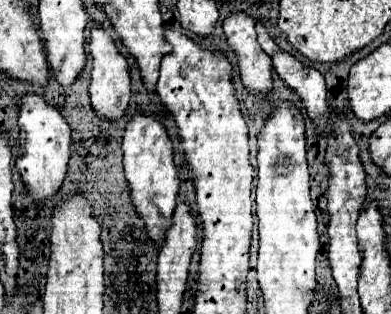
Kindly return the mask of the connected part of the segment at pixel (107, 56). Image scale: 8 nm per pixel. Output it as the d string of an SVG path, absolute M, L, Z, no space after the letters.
M94 27L90 35L90 55L92 55L92 79L90 79L90 103L98 117L108 121L118 121L126 115L130 105L130 71L126 59L118 53L116 43L102 27Z

